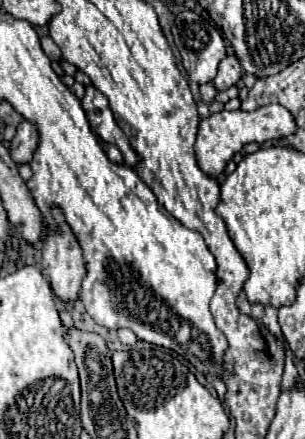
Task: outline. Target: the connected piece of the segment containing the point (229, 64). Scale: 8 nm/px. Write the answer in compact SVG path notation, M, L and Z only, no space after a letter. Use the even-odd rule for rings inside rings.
M231 54L231 56L221 60L219 72L213 80L213 86L215 86L217 92L221 92L221 90L227 90L227 88L235 86L239 78L241 78L241 66L239 66L239 60Z

